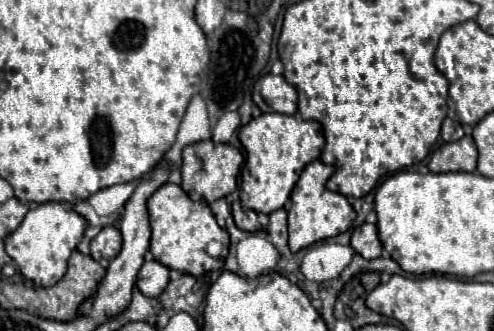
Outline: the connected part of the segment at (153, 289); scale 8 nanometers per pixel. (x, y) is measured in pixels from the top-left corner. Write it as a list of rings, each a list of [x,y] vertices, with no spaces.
[[[145,261],[137,275],[137,287],[147,297],[159,297],[169,283],[169,269],[157,261]]]

